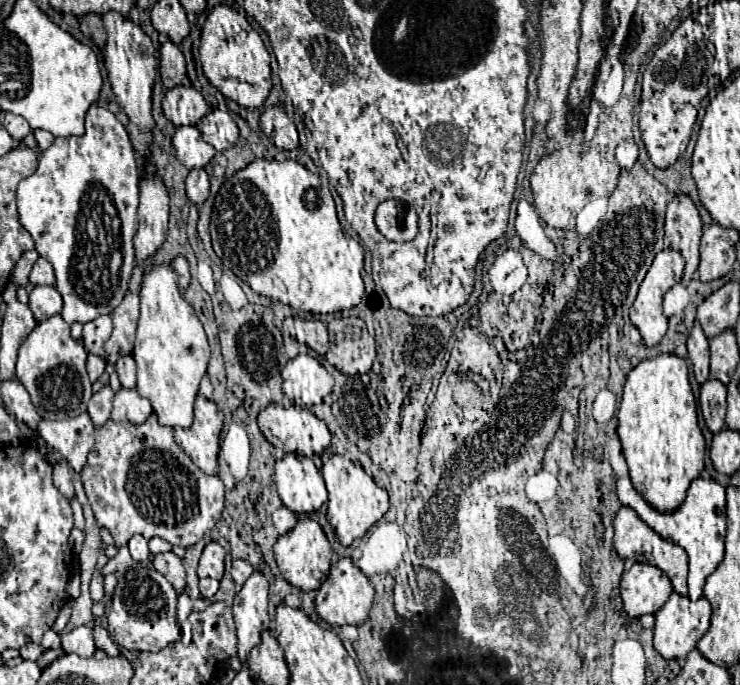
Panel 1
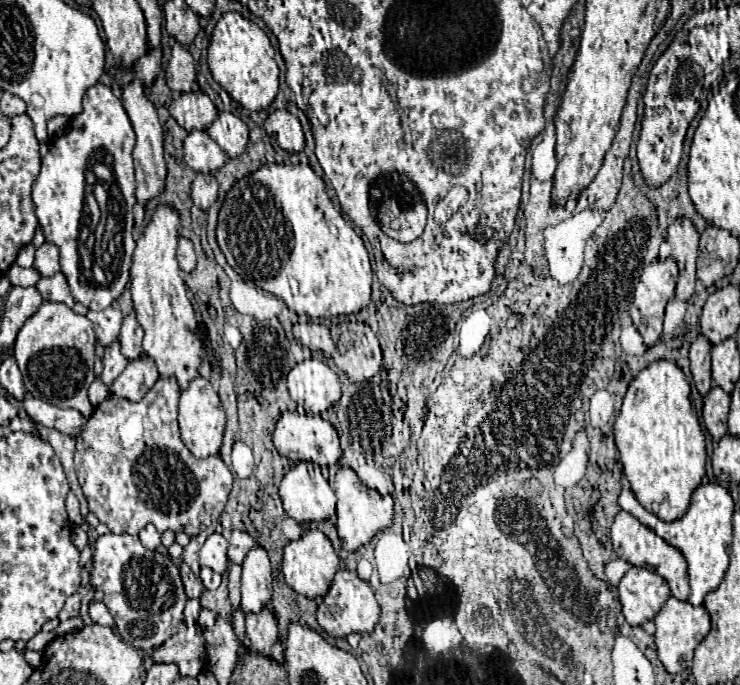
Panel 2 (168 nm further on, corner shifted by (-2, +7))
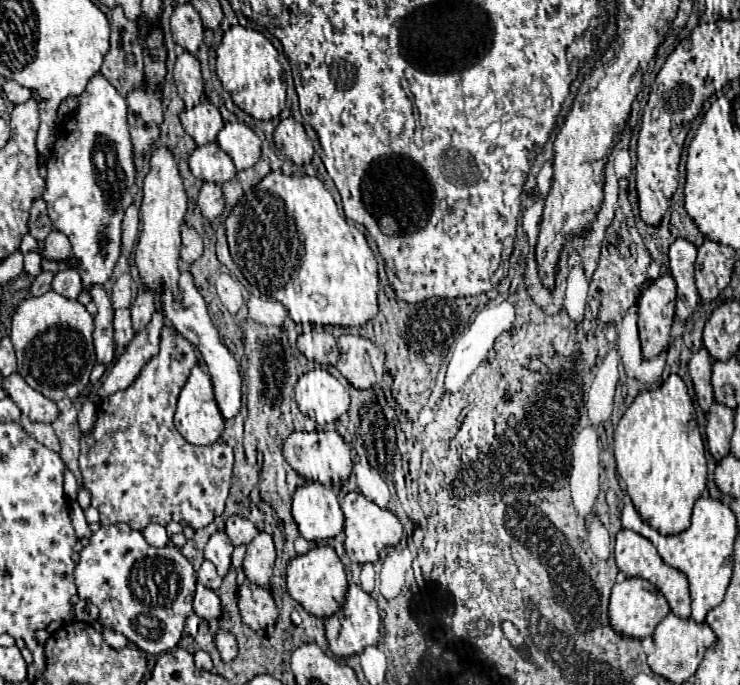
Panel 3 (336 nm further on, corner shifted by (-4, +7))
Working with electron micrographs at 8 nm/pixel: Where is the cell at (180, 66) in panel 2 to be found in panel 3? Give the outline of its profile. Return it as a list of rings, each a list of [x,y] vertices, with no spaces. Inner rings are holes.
[[[182,52],[174,64],[174,82],[178,96],[186,102],[186,108],[198,104],[204,96],[204,84],[200,76],[200,62],[190,54]]]

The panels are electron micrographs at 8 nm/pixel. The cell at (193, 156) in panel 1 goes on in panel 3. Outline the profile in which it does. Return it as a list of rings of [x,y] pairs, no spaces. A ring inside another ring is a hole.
[[[216,142],[198,146],[192,152],[188,162],[190,162],[192,174],[204,182],[224,184],[230,178],[234,178],[234,174],[236,174],[234,162],[230,160],[230,156],[224,150],[220,150],[220,146]]]

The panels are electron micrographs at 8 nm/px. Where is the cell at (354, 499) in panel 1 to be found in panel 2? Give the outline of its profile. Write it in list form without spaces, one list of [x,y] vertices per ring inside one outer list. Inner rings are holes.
[[[352,468],[338,470],[338,474],[334,478],[334,492],[338,498],[336,528],[338,528],[338,536],[342,540],[344,550],[354,552],[360,546],[366,546],[380,530],[392,526],[392,518],[394,518],[392,496],[380,496],[376,490],[370,490],[368,486],[364,486]]]

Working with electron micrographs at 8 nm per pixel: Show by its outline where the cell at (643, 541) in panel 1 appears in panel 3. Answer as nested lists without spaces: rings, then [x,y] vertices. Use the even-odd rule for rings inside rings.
[[[620,530],[616,534],[616,564],[618,568],[626,574],[626,576],[640,576],[640,578],[646,578],[650,580],[668,600],[670,604],[670,610],[676,614],[676,616],[682,616],[682,618],[688,618],[690,616],[690,590],[688,590],[688,578],[674,566],[668,566],[660,556],[658,556],[658,550],[654,548],[654,544],[640,536],[638,532],[634,530]]]

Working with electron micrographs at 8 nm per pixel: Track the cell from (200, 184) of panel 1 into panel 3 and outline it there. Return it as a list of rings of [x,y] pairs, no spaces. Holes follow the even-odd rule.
[[[204,182],[204,186],[200,188],[200,194],[198,194],[198,206],[206,220],[218,218],[224,210],[224,196],[222,196],[220,186],[214,182]]]

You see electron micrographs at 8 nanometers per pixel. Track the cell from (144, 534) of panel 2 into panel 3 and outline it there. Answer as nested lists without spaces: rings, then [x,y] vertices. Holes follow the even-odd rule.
[[[148,524],[144,530],[142,530],[146,542],[150,546],[156,546],[156,548],[164,548],[168,544],[168,536],[166,536],[166,530],[164,526],[160,524]]]

